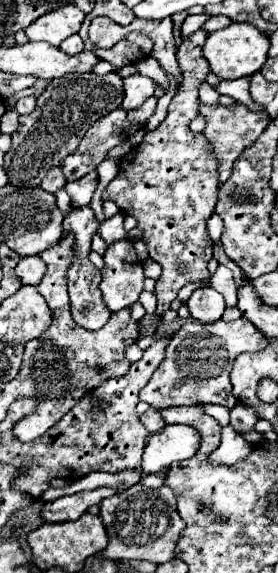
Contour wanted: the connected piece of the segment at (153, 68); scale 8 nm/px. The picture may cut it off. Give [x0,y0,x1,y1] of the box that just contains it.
[136,56,168,90]

